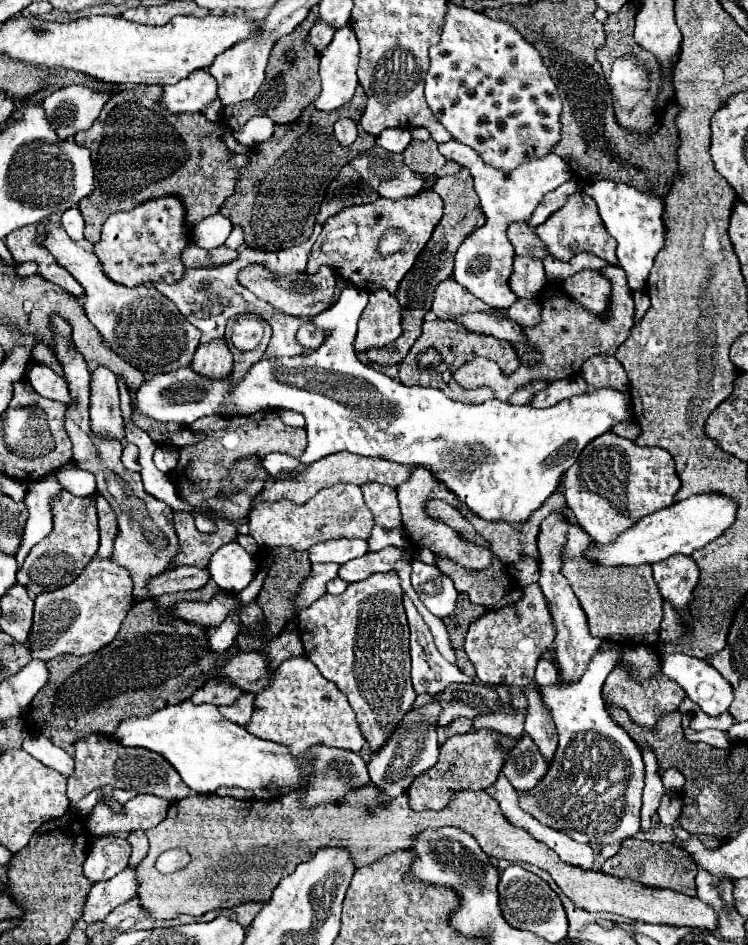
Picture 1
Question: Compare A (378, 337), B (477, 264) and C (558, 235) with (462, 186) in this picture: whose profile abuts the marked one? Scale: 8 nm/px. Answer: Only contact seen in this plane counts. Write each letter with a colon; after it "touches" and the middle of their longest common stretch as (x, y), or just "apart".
A: touches (400, 324)
B: touches (482, 212)
C: apart

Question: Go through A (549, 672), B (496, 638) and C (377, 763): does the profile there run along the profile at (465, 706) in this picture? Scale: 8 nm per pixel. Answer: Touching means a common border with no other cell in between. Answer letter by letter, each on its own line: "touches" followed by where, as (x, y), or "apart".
A: apart
B: touches (481, 681)
C: touches (430, 703)

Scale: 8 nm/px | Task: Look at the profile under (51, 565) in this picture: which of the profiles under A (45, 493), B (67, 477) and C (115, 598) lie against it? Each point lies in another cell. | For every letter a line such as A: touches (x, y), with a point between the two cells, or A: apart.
A: touches (48, 533)
B: touches (78, 496)
C: touches (66, 585)

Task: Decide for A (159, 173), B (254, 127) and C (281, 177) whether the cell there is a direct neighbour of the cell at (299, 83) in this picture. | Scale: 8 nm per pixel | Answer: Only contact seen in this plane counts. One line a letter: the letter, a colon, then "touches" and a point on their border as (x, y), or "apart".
A: touches (228, 125)
B: touches (253, 116)
C: touches (294, 119)

